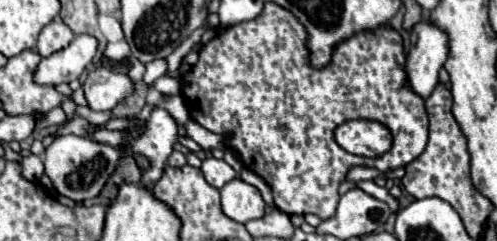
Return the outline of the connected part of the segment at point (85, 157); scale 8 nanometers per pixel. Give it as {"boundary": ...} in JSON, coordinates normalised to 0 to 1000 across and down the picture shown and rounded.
{"boundary":[[[139,556],[107,581],[107,598],[91,622],[87,680],[91,680],[91,722],[103,739],[115,797],[151,838],[163,838],[199,813],[215,739],[235,697],[239,656],[243,656],[239,622],[219,598],[203,598],[183,573]]]}

